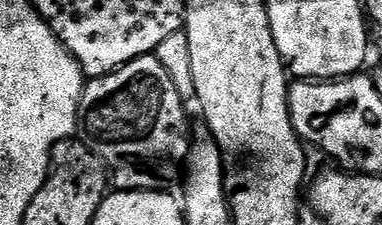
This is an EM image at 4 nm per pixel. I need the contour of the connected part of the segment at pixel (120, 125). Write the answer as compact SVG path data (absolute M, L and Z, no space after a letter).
M153 54L135 58L111 74L86 83L77 107L77 126L89 149L112 169L111 184L114 189L155 192L170 187L168 184L189 159L191 124L185 121L185 104L179 90L175 90L175 82L171 82L171 74L167 74L163 62Z

